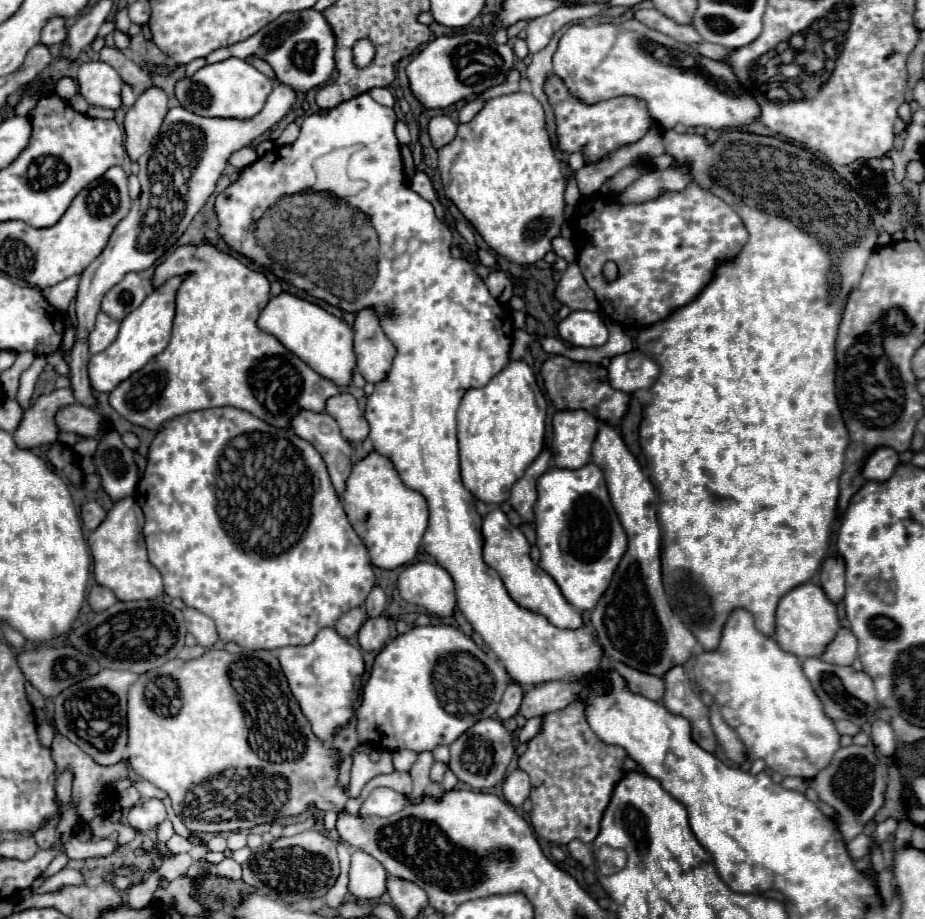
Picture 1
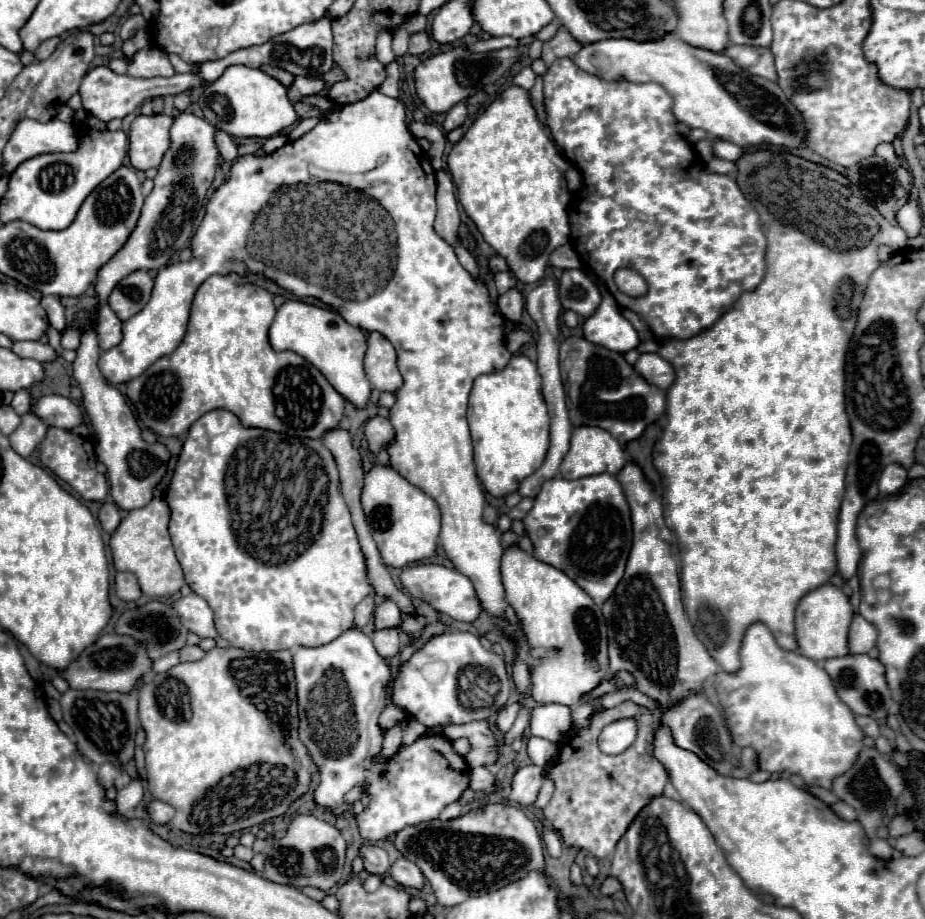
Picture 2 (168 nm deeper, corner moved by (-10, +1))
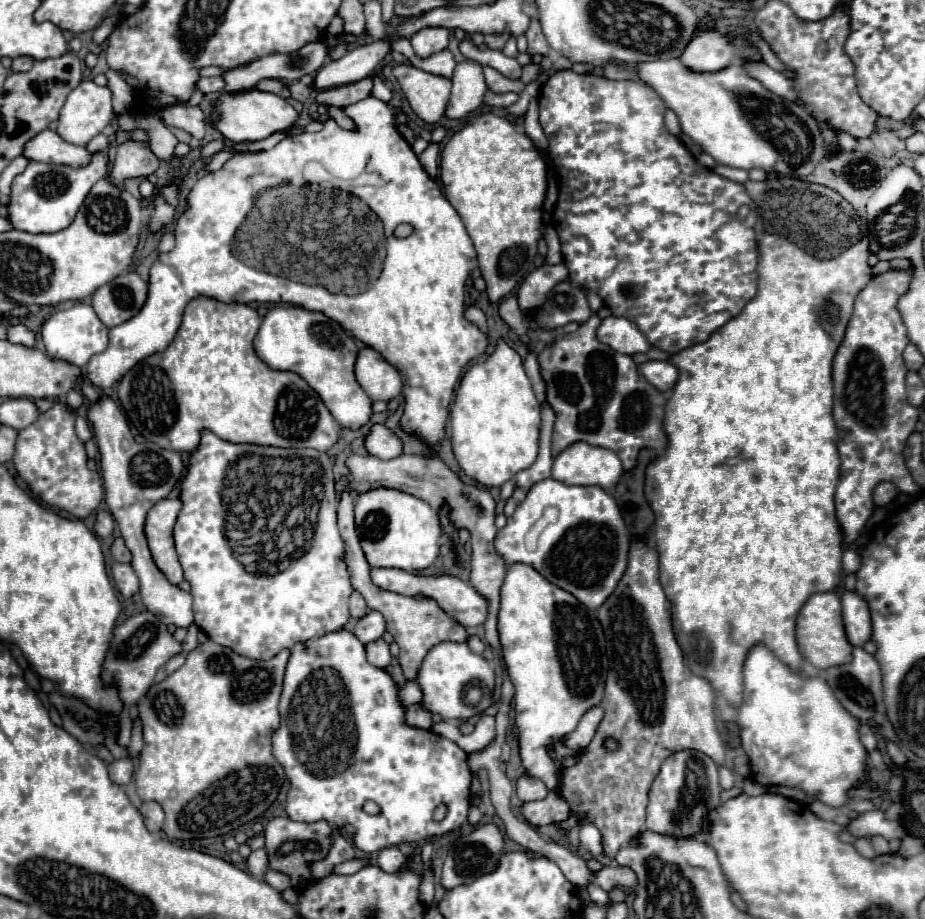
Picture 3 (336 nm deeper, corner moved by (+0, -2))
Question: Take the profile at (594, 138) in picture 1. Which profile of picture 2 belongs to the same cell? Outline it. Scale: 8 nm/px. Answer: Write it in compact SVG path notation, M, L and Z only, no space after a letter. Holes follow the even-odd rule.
M561 58L557 60L545 74L545 110L547 110L547 126L553 134L555 144L561 148L561 152L565 154L565 158L569 162L573 162L577 166L577 170L581 172L583 178L583 188L579 192L573 194L573 200L569 204L569 220L571 220L571 238L573 238L573 246L575 250L581 254L581 258L593 268L593 272L607 284L609 292L613 294L613 298L617 300L617 304L621 308L629 308L635 314L639 314L639 318L651 328L651 332L657 338L667 338L667 336L675 336L675 338L689 338L695 336L697 332L709 328L727 308L731 308L731 304L747 290L753 290L763 274L765 274L765 234L761 230L759 224L759 216L755 212L755 208L745 200L745 196L741 194L737 182L731 176L721 176L721 174L707 174L705 172L705 162L699 160L699 154L689 146L689 142L677 132L677 120L671 114L671 96L665 92L665 88L661 88L659 84L633 84L633 82L605 82L597 76L591 76L583 70L579 70L569 58ZM617 268L633 268L637 270L645 282L647 282L647 294L633 298L627 296L623 292L619 292L613 284L613 272Z

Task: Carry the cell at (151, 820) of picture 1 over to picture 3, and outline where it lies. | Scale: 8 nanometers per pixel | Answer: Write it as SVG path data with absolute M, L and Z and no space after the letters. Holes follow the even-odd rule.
M143 803L141 805L141 815L145 819L145 825L151 833L157 833L163 829L163 819L165 819L165 813L161 809L159 803Z

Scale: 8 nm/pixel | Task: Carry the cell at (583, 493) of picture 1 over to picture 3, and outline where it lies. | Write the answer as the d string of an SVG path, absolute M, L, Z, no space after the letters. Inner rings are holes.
M555 479L529 489L525 501L507 517L507 525L497 531L493 545L505 563L531 565L589 609L601 607L613 593L629 557L629 537L615 499L601 487L571 487Z

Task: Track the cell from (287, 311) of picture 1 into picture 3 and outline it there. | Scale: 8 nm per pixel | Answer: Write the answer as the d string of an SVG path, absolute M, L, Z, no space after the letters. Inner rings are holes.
M275 307L271 309L259 327L253 347L271 369L293 371L303 377L313 391L319 393L335 421L345 429L361 429L369 423L373 409L367 393L357 385L353 367L359 353L353 337L323 313L311 313L301 307Z

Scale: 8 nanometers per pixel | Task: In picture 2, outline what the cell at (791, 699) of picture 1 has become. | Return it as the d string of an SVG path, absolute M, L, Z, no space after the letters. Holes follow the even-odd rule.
M753 622L743 636L741 644L741 668L737 672L717 672L715 690L725 710L727 724L731 726L737 746L751 746L759 754L759 768L767 772L787 770L801 776L807 784L831 788L831 780L853 766L859 750L863 748L863 732L855 724L855 716L847 704L841 704L829 674L815 660L789 652L777 646L769 628L761 622Z

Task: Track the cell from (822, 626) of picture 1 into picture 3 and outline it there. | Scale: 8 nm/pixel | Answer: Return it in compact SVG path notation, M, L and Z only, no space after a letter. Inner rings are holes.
M815 593L807 599L803 609L797 615L797 643L803 657L815 665L817 669L835 667L839 663L851 661L851 643L843 631L843 617L841 617L841 599L837 593Z

